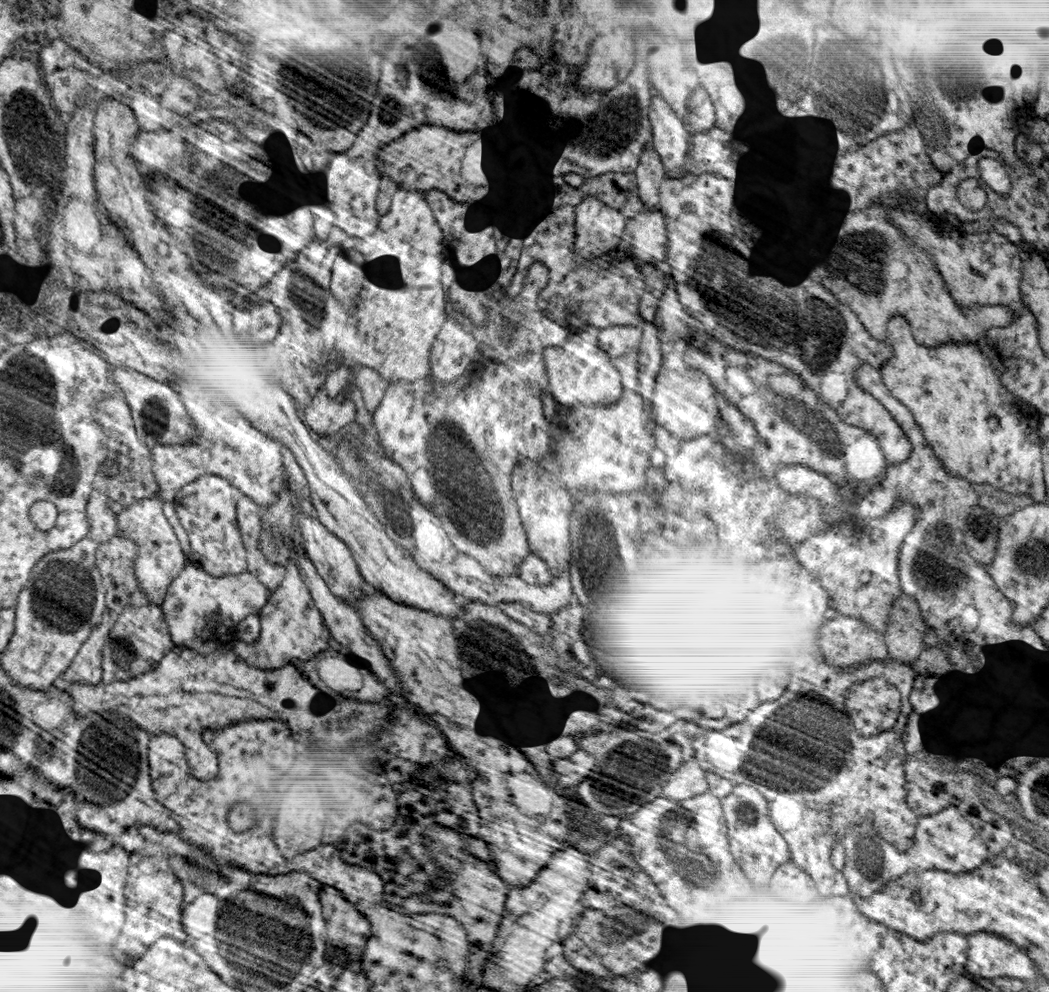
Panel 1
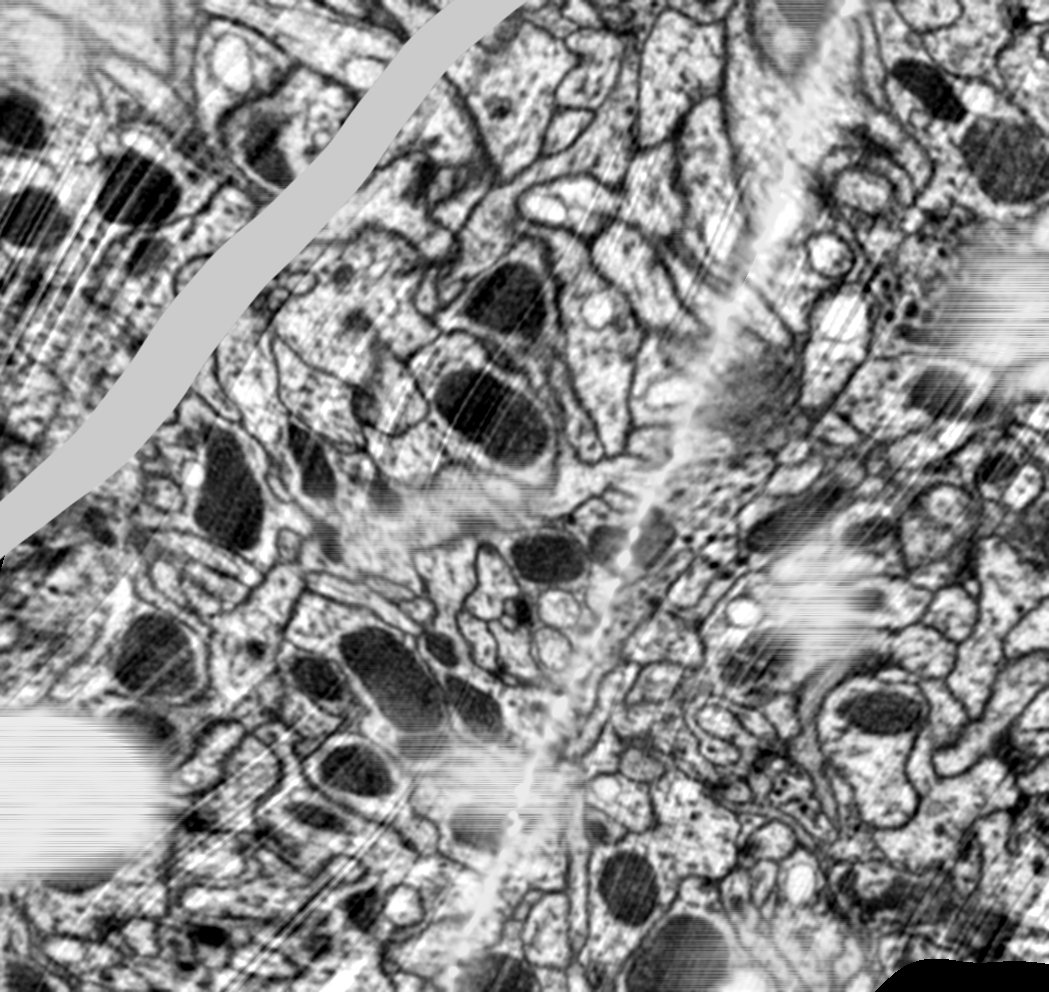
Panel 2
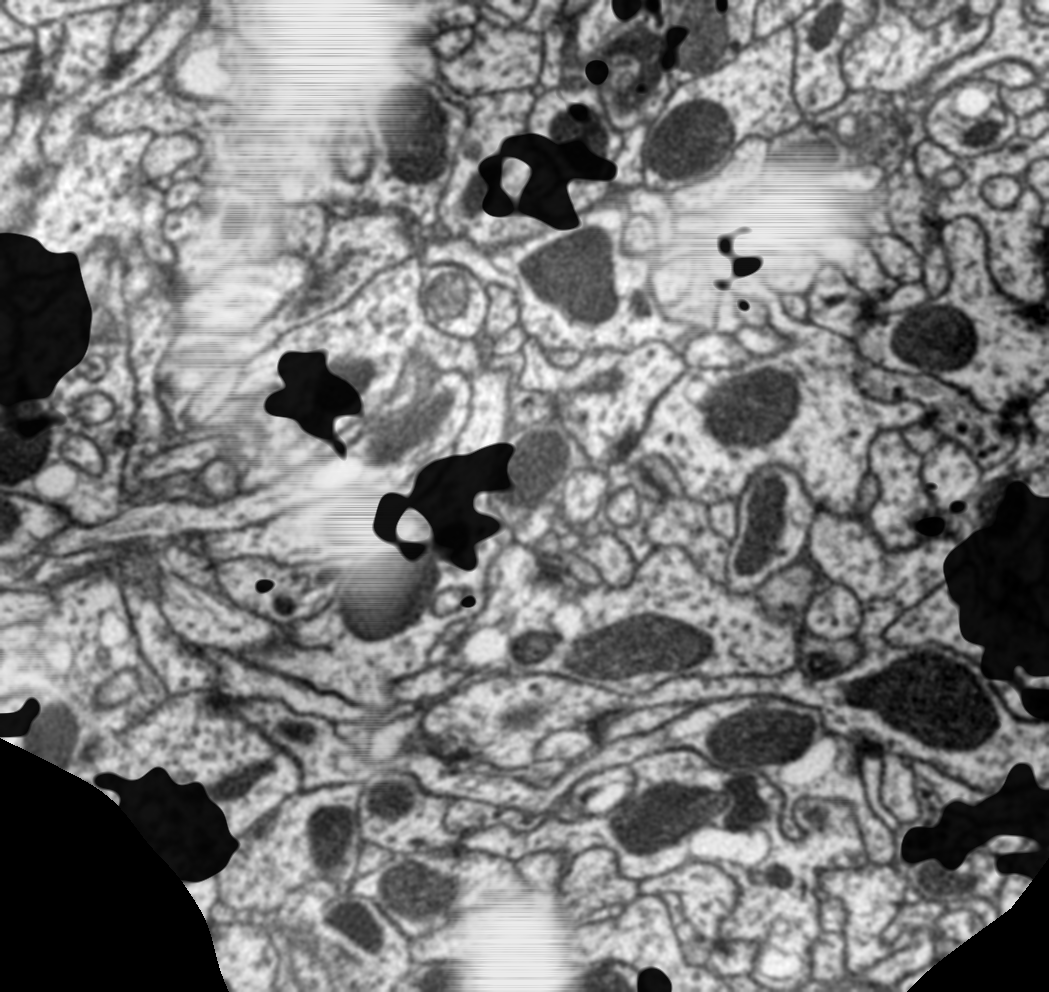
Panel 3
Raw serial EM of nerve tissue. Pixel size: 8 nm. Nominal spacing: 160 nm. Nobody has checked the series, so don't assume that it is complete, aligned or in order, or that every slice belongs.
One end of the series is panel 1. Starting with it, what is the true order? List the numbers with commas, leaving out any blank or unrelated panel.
1, 2, 3

